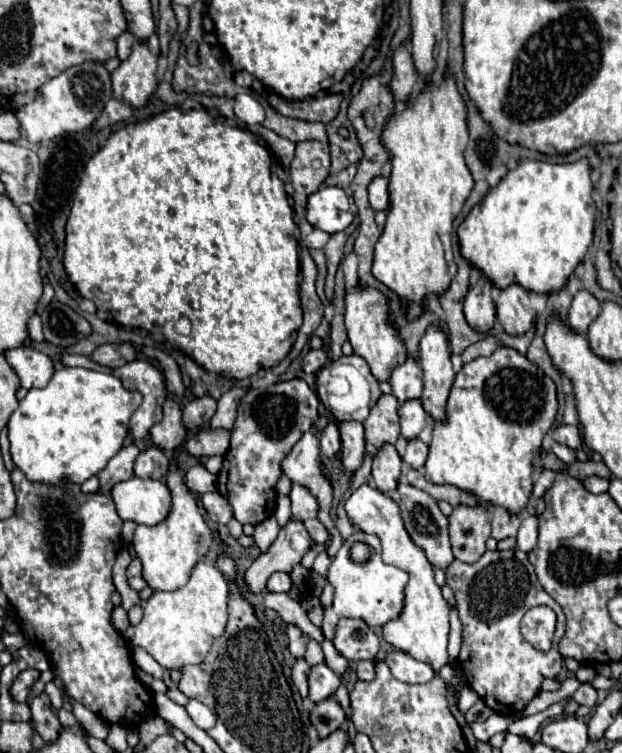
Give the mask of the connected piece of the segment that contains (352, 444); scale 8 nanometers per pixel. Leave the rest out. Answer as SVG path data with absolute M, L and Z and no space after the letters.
M347 421L347 423L339 423L337 427L339 427L339 437L341 437L341 463L351 475L361 465L363 455L365 455L363 425L355 421Z

